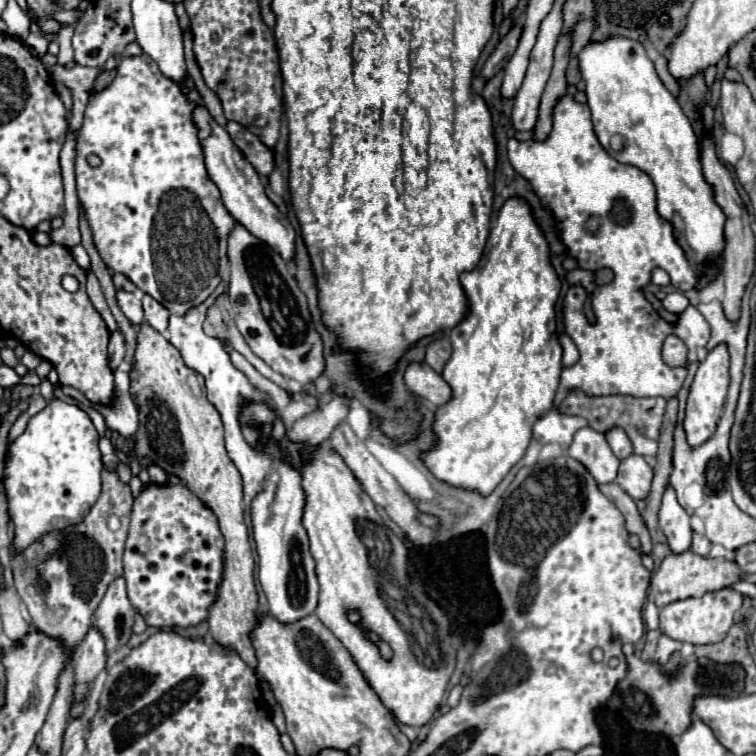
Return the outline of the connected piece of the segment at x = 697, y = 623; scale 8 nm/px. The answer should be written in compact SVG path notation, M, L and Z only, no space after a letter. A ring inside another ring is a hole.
M724 588L724 590L718 590L718 592L708 592L700 598L678 600L678 602L672 602L672 604L660 608L660 630L666 636L670 636L678 642L692 644L692 646L716 644L726 636L726 632L734 624L734 618L738 614L740 606L742 606L742 594L732 590L732 588Z

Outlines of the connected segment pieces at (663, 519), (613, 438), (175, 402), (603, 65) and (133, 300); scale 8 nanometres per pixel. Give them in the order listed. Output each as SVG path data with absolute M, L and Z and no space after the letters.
M666 488L666 492L664 492L662 506L658 512L658 524L660 524L660 530L664 532L664 536L668 540L672 554L682 554L690 548L690 544L692 544L690 516L678 504L672 488Z
M612 428L612 432L606 434L606 440L608 440L612 452L614 452L620 460L632 454L632 444L630 444L630 440L622 428Z
M148 324L136 328L136 332L136 362L130 372L130 392L140 406L136 456L142 466L152 460L162 466L166 474L176 474L204 504L214 510L226 540L226 568L218 600L210 608L208 616L210 634L216 644L234 650L252 670L256 670L258 660L250 640L250 634L260 620L260 604L254 586L254 558L248 528L244 524L242 478L238 472L232 472L232 460L224 448L222 420L218 410L206 398L204 378L184 364L180 352Z
M612 36L606 42L586 44L578 58L582 78L586 80L594 132L600 144L618 162L636 166L652 178L658 214L672 224L678 246L684 250L688 262L694 262L692 266L700 274L704 262L718 262L722 258L726 244L726 214L716 204L712 186L704 180L700 146L690 120L658 78L654 64L640 42Z
M116 290L116 300L120 310L126 314L126 318L134 324L134 326L142 326L146 322L144 318L144 310L142 310L142 302L126 290Z

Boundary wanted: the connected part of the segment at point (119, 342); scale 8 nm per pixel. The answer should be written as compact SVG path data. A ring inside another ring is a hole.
M120 330L110 334L110 346L108 346L108 354L110 354L110 364L116 370L124 358L126 346L124 346L124 334Z

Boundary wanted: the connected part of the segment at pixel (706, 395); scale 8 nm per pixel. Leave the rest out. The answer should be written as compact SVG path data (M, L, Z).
M718 344L718 348L714 348L712 352L708 352L706 360L700 362L694 382L690 386L690 394L688 394L688 402L686 402L686 414L684 414L684 432L686 432L686 440L690 444L690 448L698 448L700 444L704 444L716 428L716 422L722 414L722 406L726 400L726 392L728 392L728 352L726 352L726 344Z

